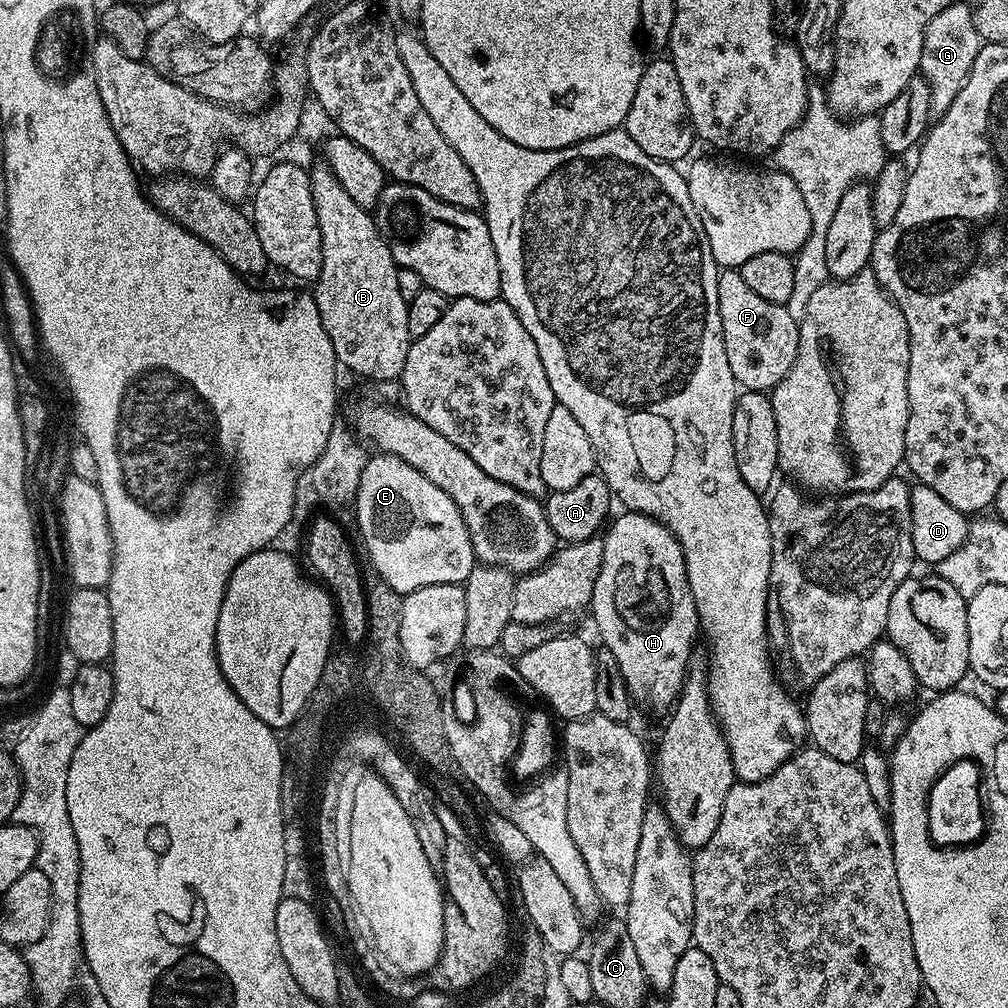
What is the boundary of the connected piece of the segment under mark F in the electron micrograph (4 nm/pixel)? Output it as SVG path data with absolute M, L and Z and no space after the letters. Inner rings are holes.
M721 271L718 278L718 314L722 318L722 338L726 346L726 362L730 362L730 374L734 374L737 385L749 392L768 392L794 366L794 358L798 354L798 338L800 325L783 304L766 302L742 282L739 271Z

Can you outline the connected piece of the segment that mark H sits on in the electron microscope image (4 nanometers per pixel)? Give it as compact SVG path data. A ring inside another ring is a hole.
M627 510L621 513L616 521L613 519L607 525L608 536L603 537L602 566L594 582L590 613L592 612L592 620L600 631L599 643L609 648L614 658L618 658L622 678L626 678L633 701L640 703L641 700L652 708L668 710L679 698L684 679L693 663L692 647L700 632L698 610L690 594L682 546L674 538L674 534L670 534L670 530L666 530L666 526L659 524L652 516Z

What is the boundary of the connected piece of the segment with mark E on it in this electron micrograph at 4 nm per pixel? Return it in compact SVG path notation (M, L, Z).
M372 454L367 457L354 501L355 508L356 524L364 539L363 551L371 561L371 566L378 570L380 577L395 592L407 594L422 586L435 584L463 585L478 563L474 546L470 542L470 530L466 530L466 522L454 498L450 498L446 490L438 490L430 478L414 470L414 466L410 466L400 456Z

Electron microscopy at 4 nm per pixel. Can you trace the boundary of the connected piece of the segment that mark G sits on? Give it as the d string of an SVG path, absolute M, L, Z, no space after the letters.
M954 2L946 6L946 10L934 14L924 31L919 75L930 86L930 110L933 117L938 118L946 110L950 110L950 102L958 98L958 90L962 90L974 66L974 58L978 58L980 53L982 41L974 26L972 14L973 9L969 5L967 8L960 2Z

